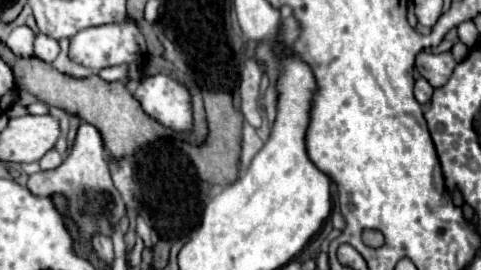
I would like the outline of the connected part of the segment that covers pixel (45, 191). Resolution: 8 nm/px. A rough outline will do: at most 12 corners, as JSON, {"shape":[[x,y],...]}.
{"shape":[[95,126],[69,156],[29,176],[37,196],[63,194],[81,232],[111,236],[127,206]]}

